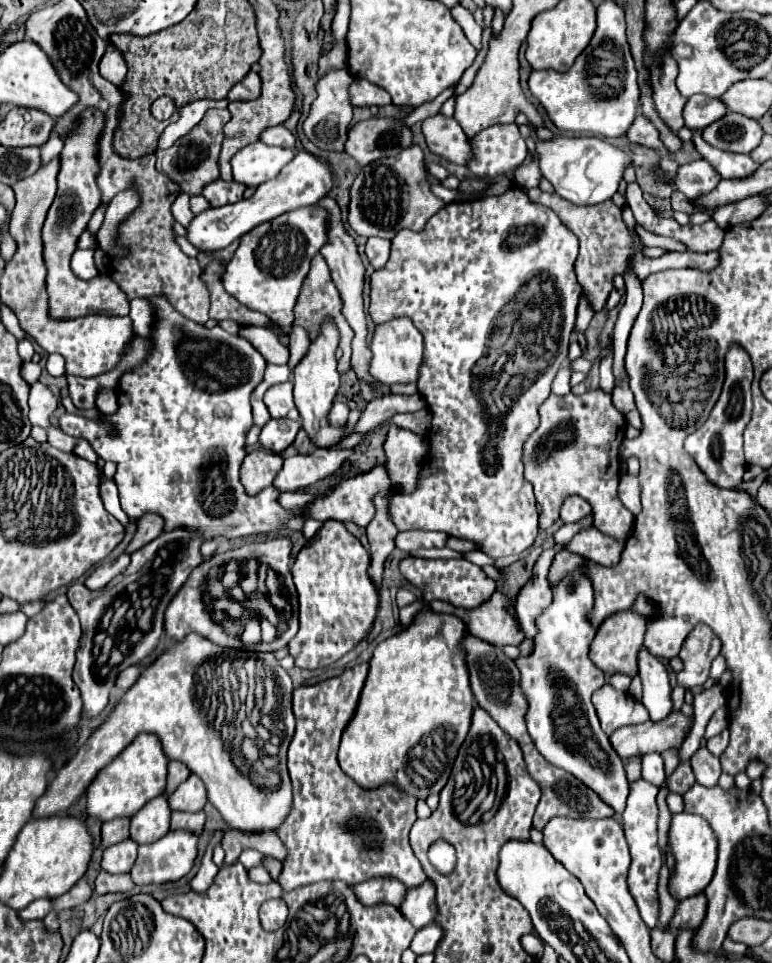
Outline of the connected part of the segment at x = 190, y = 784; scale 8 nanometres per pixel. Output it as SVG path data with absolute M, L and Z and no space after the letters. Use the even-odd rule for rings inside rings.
M190 775L170 797L170 809L172 811L186 811L186 813L198 813L206 805L206 789L204 783L196 777Z

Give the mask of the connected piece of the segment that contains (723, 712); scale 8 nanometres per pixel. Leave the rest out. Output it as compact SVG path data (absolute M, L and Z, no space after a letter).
M726 707L718 709L706 727L704 738L708 740L710 737L720 734L728 726L729 718L730 715Z

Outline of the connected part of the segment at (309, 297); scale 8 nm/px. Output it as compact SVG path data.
M316 255L316 257L312 259L310 273L308 273L308 277L306 277L306 281L304 281L304 285L302 285L300 295L298 295L298 303L296 303L296 307L294 307L294 315L296 315L296 323L302 325L302 327L306 327L306 329L310 331L310 337L312 337L312 339L316 337L322 319L324 319L326 315L334 317L334 321L336 321L336 325L338 325L338 329L340 329L340 347L342 347L342 351L344 351L344 357L342 357L340 363L338 363L338 371L344 373L344 371L348 371L348 367L350 367L350 351L352 351L352 349L350 349L350 325L348 325L346 319L342 317L342 303L340 303L340 299L334 299L334 297L340 297L340 293L336 291L336 285L334 285L334 281L332 281L332 277L330 277L330 269L328 269L324 257L322 257L322 255Z

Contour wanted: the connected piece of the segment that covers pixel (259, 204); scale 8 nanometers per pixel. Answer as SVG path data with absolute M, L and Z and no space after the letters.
M300 149L296 153L296 157L278 173L278 177L262 183L250 199L242 199L238 203L224 205L224 207L210 207L210 209L194 215L194 219L186 227L186 239L198 251L224 249L232 241L240 239L244 233L252 231L260 223L272 221L286 211L314 205L318 199L322 199L330 191L330 187L332 187L330 169L322 161L318 161L312 153L308 153L306 149Z

